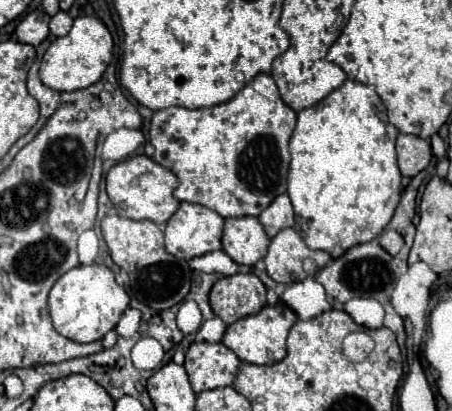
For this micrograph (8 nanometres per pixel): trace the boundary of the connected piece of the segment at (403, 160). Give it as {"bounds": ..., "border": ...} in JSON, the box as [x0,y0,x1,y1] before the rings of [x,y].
{"bounds":[397,133,431,177],"border":[[[401,133],[397,137],[397,155],[401,173],[407,177],[415,177],[431,161],[431,143],[427,139]]]}

